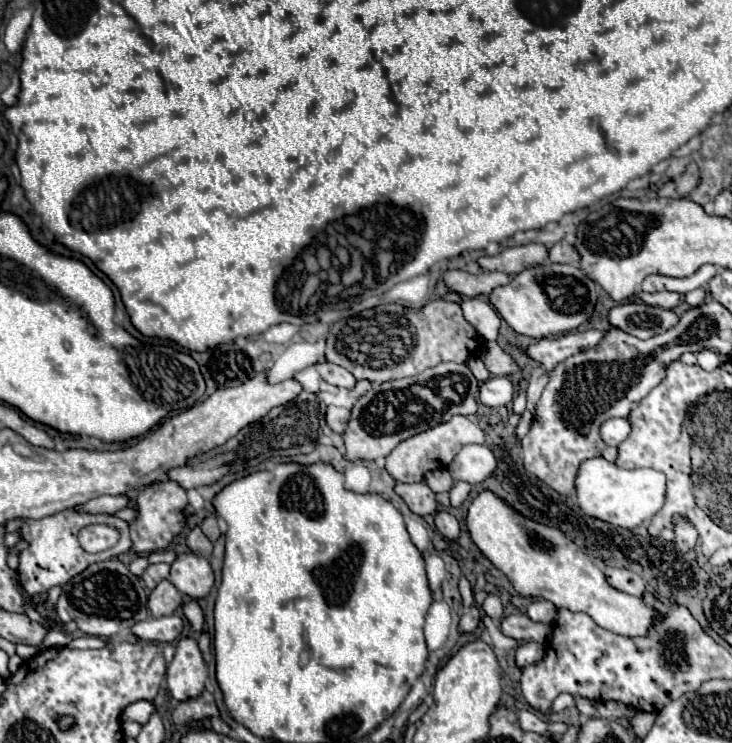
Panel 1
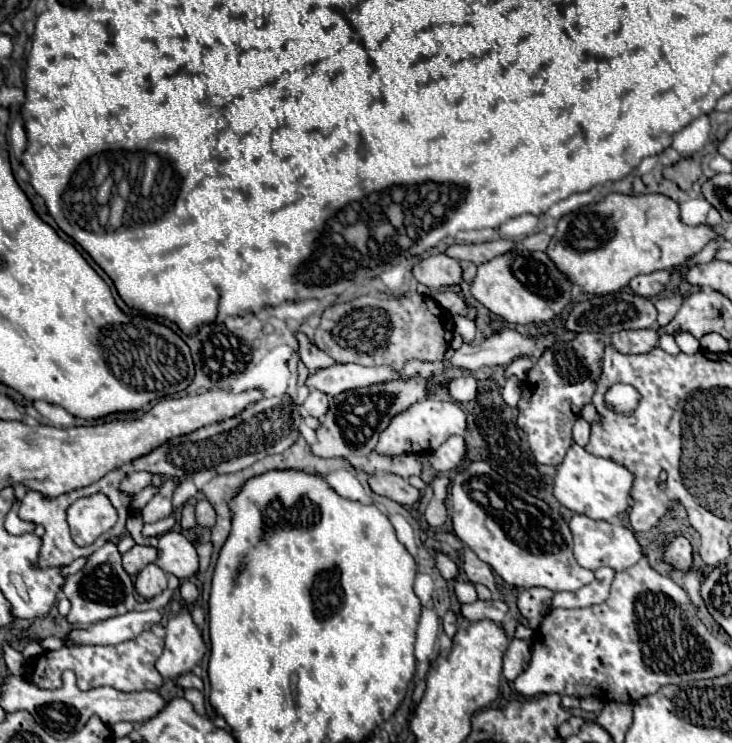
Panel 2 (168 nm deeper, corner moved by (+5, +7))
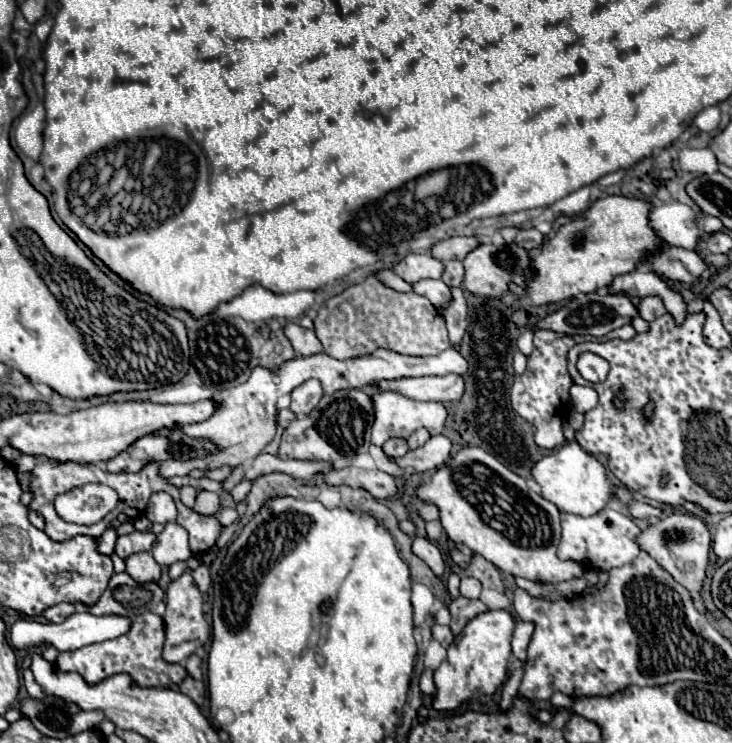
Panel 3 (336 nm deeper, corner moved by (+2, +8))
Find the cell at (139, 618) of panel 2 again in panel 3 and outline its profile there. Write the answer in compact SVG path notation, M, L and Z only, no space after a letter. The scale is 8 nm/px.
M84 609L72 613L72 617L66 617L62 623L38 623L38 621L26 621L20 619L12 625L12 649L36 649L40 645L54 645L58 651L74 651L92 643L102 643L106 639L116 639L122 633L130 629L130 621L126 617L118 615L102 615L96 617Z

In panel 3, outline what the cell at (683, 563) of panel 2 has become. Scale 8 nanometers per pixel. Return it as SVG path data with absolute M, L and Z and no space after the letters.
M672 513L658 523L648 525L640 531L640 537L636 537L636 543L642 551L646 551L662 569L666 569L680 585L684 585L696 609L700 613L706 613L704 599L702 599L702 583L706 579L706 567L708 567L708 553L710 553L710 531L706 523L700 517L688 515L688 513Z

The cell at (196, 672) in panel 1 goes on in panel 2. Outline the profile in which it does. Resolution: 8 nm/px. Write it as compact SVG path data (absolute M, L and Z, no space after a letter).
M181 610L179 616L173 616L165 630L165 648L155 662L155 668L163 678L173 680L191 672L201 662L207 648L199 628L191 620L189 610Z

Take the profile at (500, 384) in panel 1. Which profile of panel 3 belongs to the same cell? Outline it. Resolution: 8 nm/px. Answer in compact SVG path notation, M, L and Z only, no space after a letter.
M460 375L442 377L400 377L396 381L380 381L380 391L396 391L416 401L458 401L464 393L464 379Z

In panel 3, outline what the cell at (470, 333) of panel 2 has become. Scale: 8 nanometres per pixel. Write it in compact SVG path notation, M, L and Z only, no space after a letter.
M446 261L444 263L444 273L442 273L442 281L446 285L454 285L460 287L464 279L464 267L460 261Z

